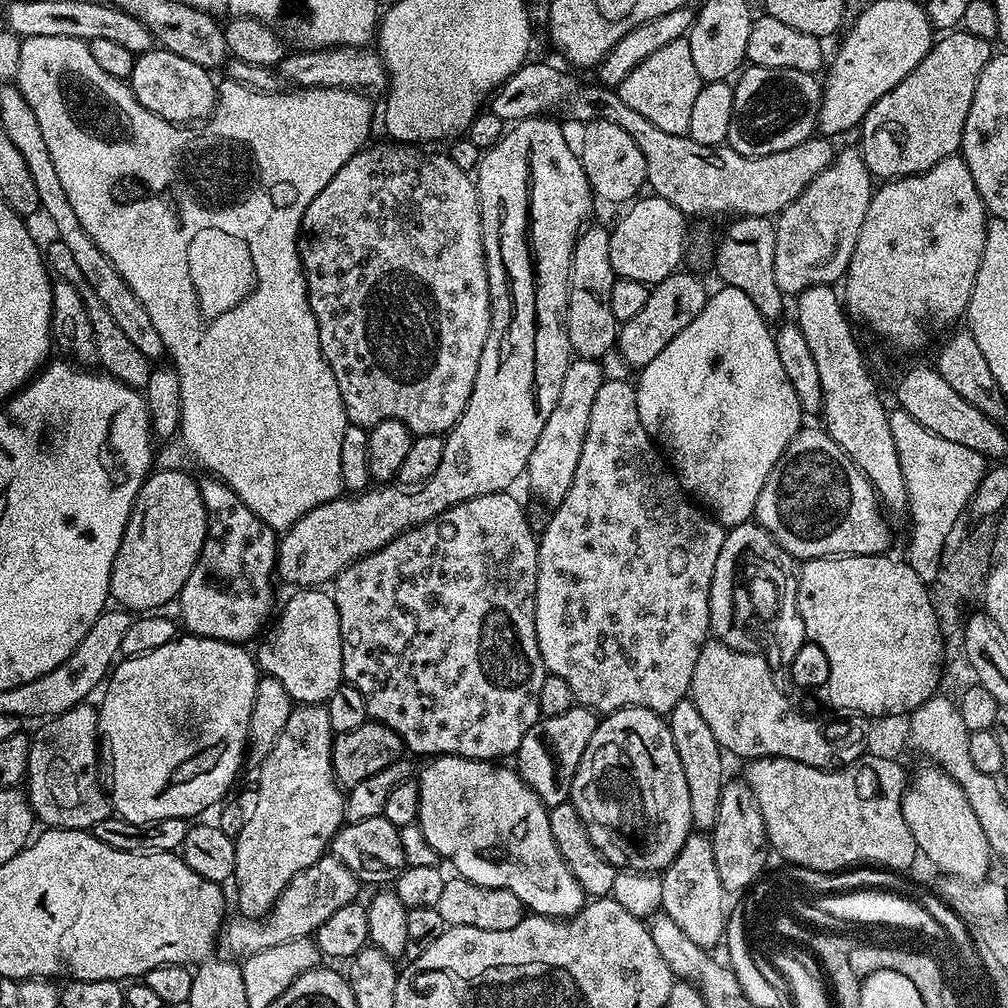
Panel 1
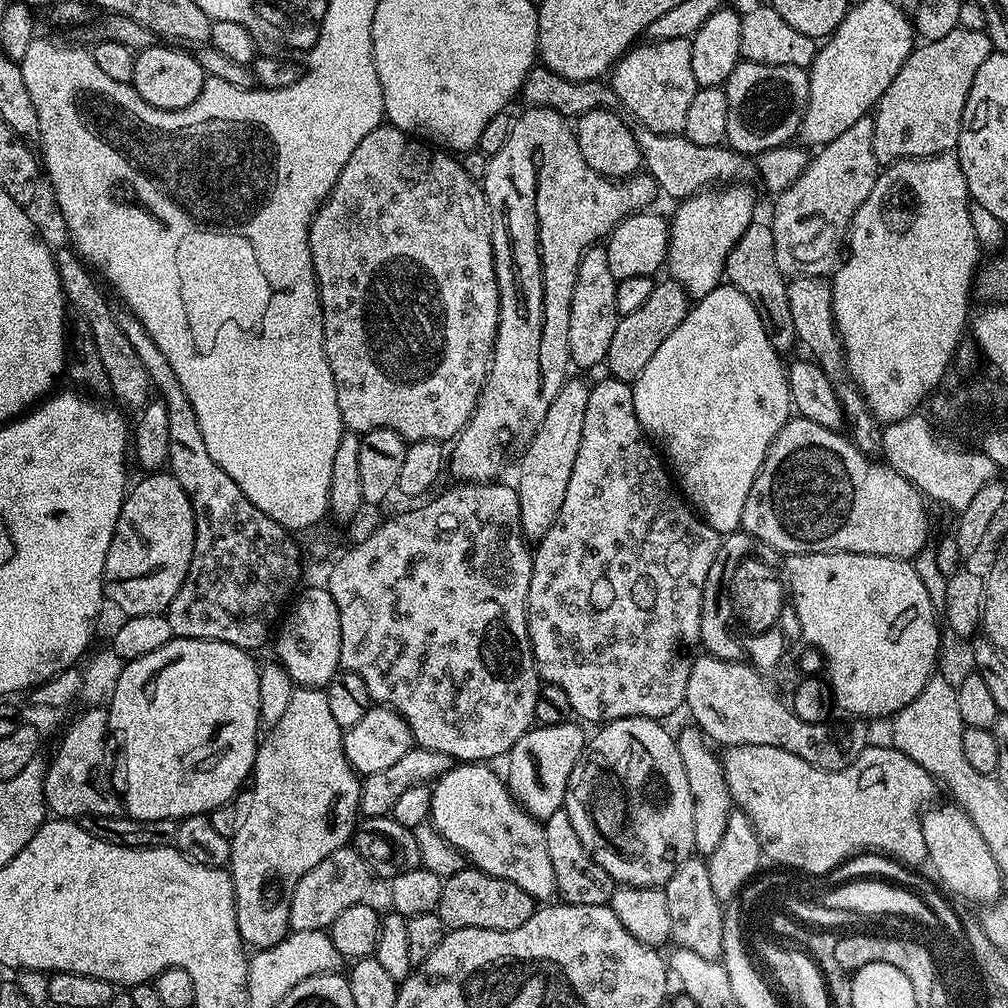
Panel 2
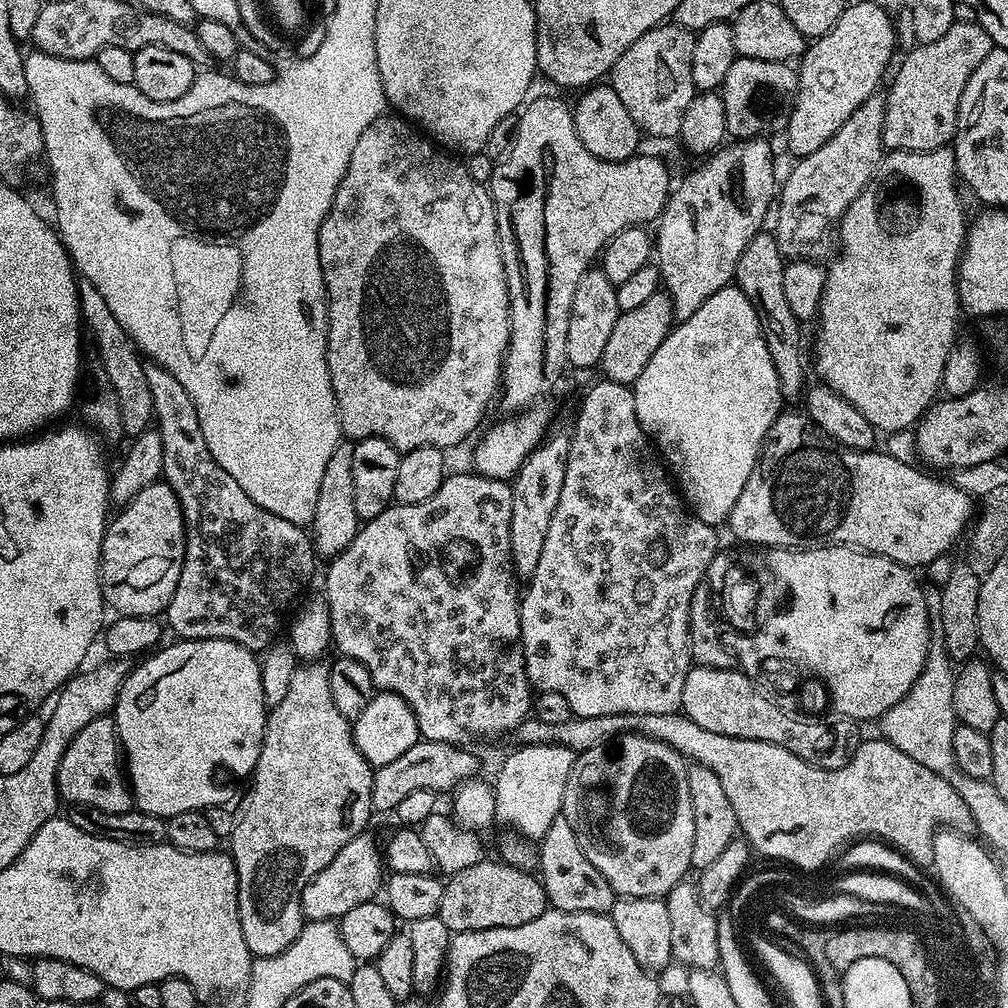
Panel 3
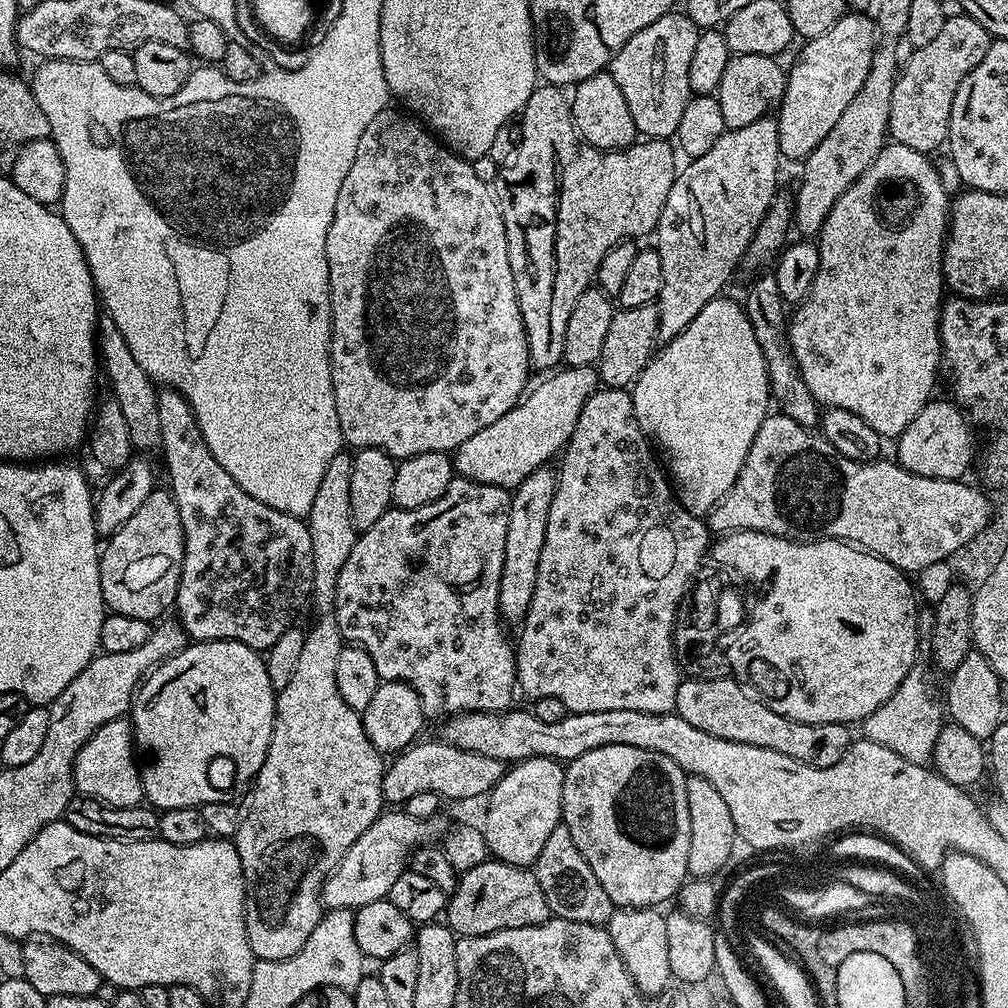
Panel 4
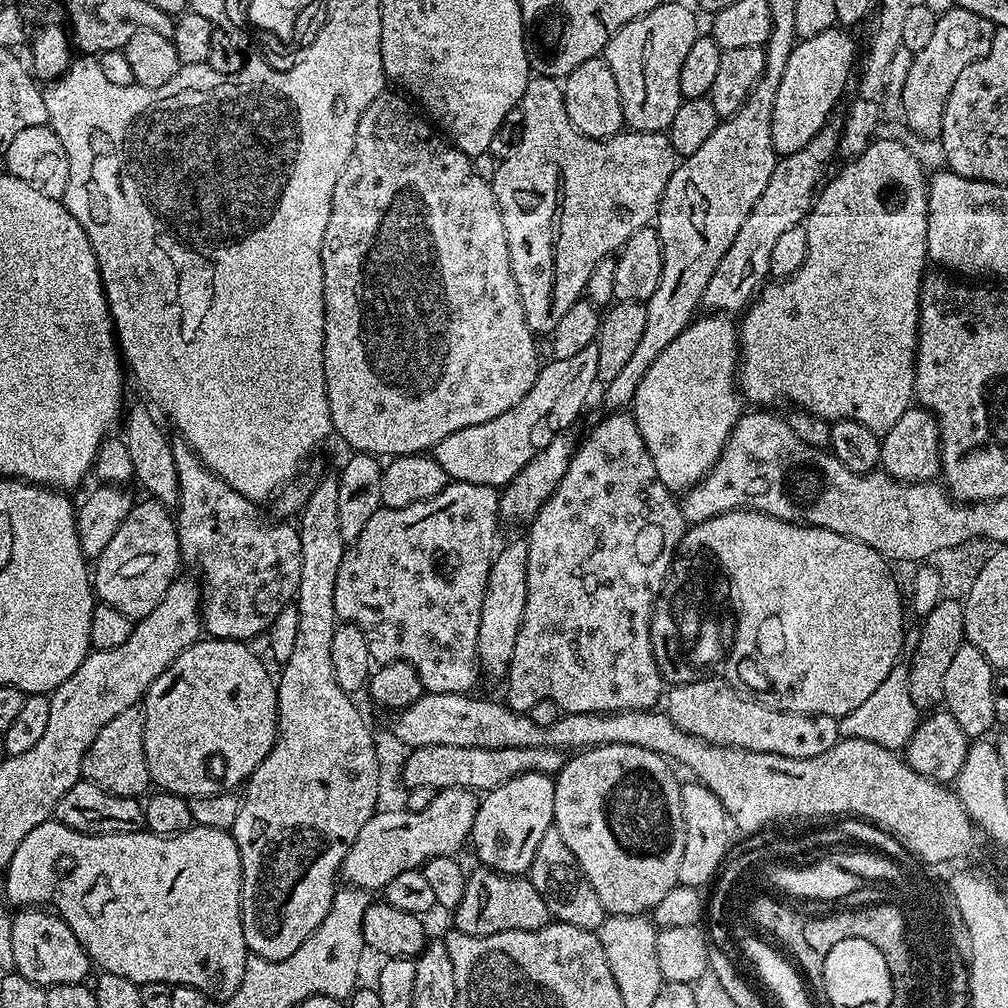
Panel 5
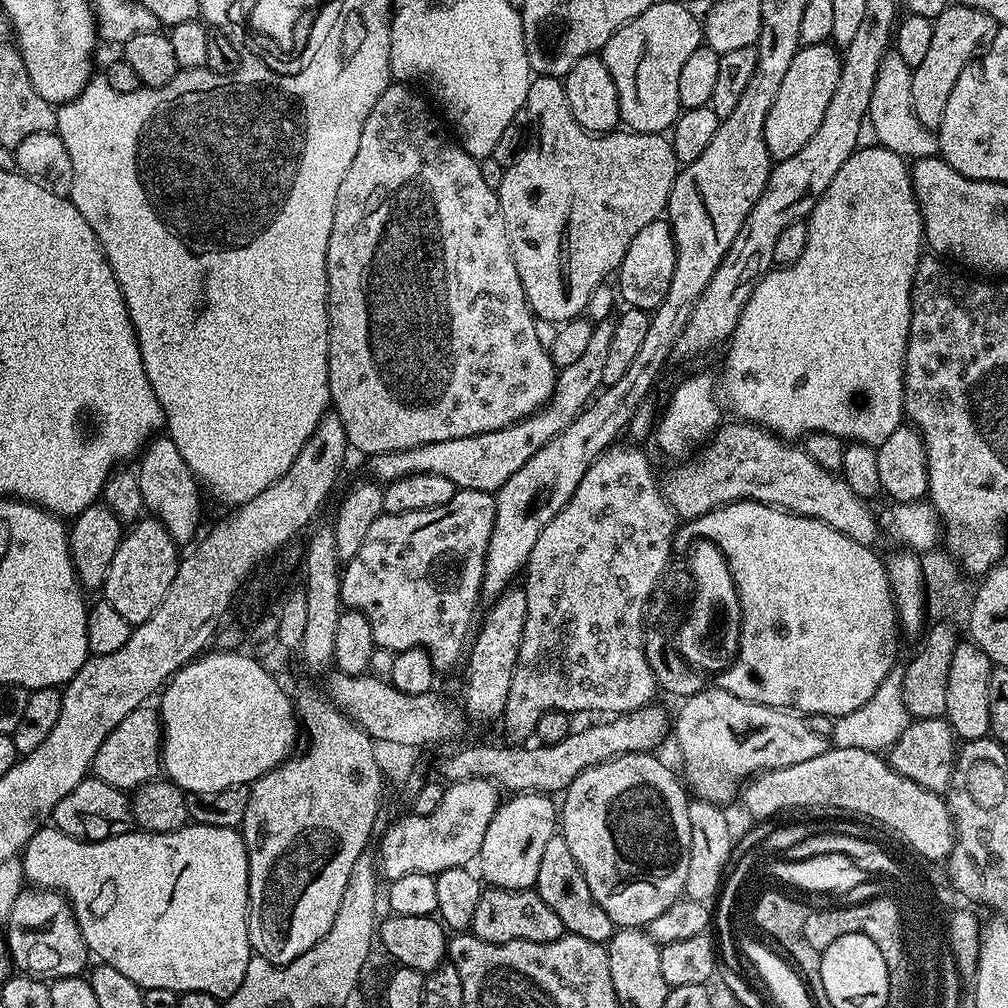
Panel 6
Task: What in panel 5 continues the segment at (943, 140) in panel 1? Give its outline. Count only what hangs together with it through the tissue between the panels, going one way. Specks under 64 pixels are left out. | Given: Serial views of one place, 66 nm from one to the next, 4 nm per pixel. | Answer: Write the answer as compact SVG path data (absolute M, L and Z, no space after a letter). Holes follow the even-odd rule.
M954 7L946 14L936 17L934 34L926 45L926 50L918 50L912 58L910 74L906 74L906 86L898 101L898 107L904 111L907 127L918 136L939 137L942 130L942 114L946 114L946 98L954 90L954 82L966 66L978 62L990 54L990 42L994 42L996 25L974 14L974 10Z

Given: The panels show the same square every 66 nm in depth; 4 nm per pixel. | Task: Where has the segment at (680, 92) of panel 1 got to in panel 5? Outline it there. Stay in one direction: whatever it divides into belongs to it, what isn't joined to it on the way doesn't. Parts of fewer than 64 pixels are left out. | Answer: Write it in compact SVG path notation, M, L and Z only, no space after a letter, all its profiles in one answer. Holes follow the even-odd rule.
M662 2L642 18L631 20L612 40L602 56L618 82L625 125L633 132L664 132L674 122L682 102L682 62L698 35L696 16L684 4Z

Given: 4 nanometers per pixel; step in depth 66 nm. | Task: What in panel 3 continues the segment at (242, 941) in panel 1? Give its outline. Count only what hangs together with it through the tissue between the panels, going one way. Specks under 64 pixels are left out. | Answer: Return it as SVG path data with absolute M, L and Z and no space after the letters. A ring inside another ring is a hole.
M368 834L355 836L353 840L346 842L346 846L338 850L334 862L323 868L302 890L300 901L305 921L336 920L344 916L346 910L354 910L354 906L373 899L382 888L380 864L382 868L381 849L380 852L376 849L375 842Z

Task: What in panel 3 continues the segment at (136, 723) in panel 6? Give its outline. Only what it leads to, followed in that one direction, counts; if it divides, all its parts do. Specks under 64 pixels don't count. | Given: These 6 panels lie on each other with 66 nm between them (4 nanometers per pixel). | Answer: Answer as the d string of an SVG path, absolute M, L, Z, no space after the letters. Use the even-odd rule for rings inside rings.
M111 715L94 718L94 722L86 722L82 730L68 744L68 749L62 754L62 762L58 766L56 775L56 789L60 791L61 801L75 806L85 804L98 810L106 810L110 814L122 814L133 811L134 801L132 789L126 779L125 769L122 767L122 749L116 735L116 721Z

